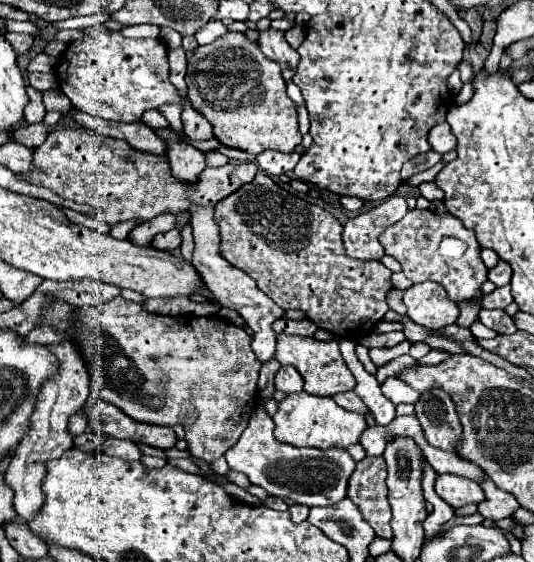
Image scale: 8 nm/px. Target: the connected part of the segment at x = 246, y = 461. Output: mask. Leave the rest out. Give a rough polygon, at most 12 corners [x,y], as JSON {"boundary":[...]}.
{"boundary":[[254,410],[232,470],[310,508],[346,498],[356,468],[342,448],[278,442]]}

